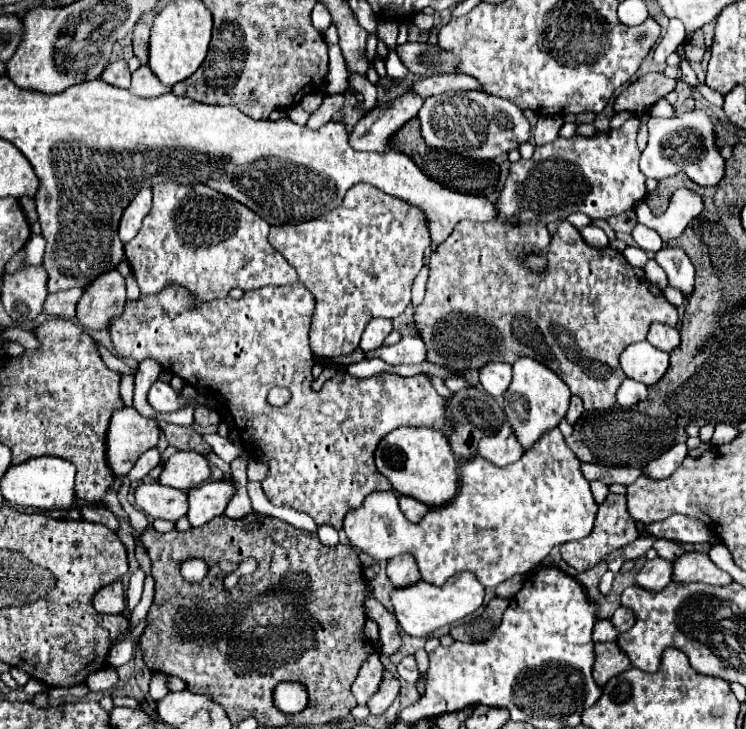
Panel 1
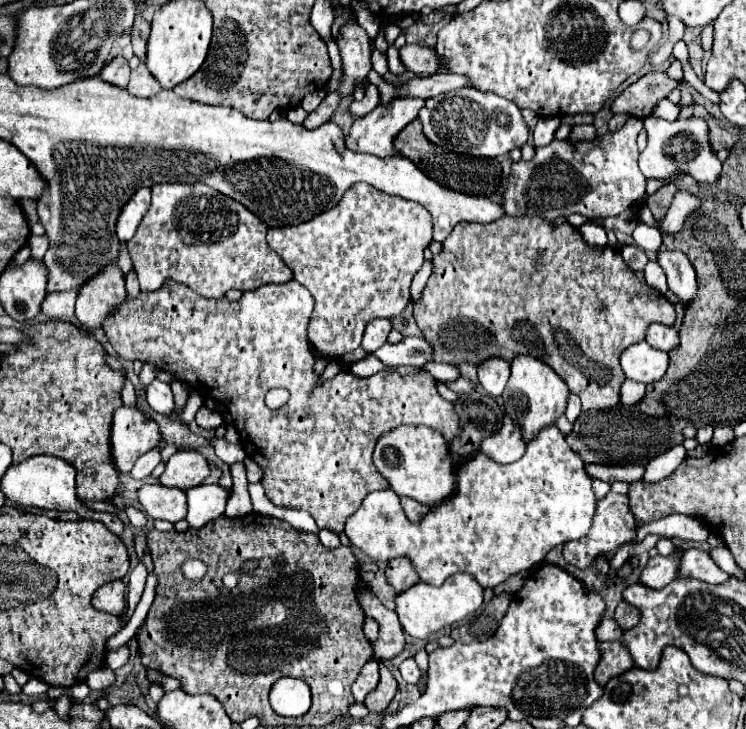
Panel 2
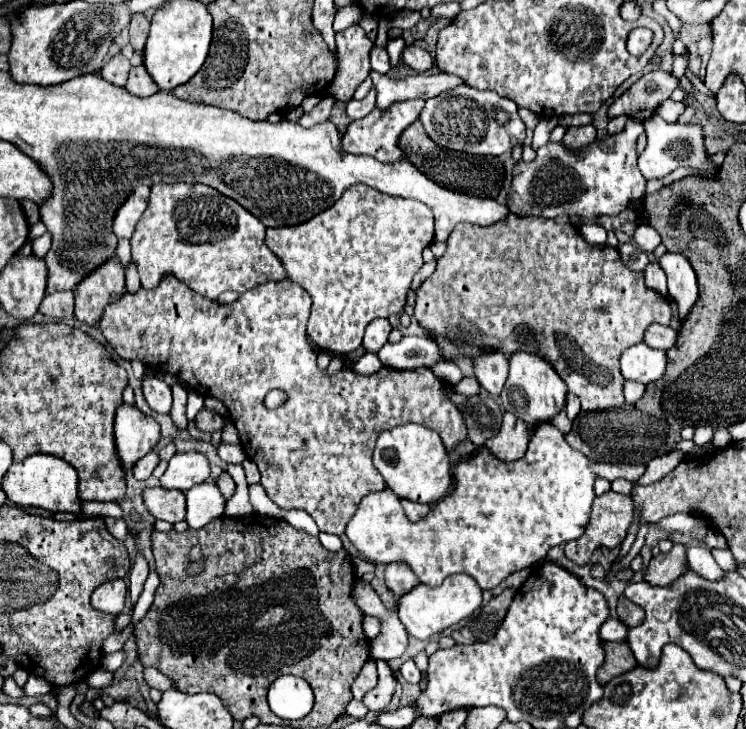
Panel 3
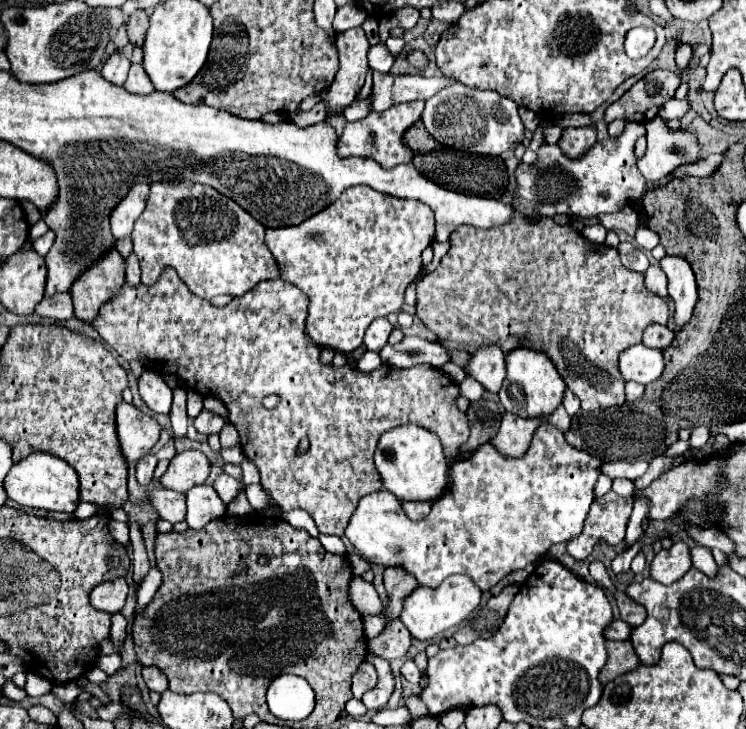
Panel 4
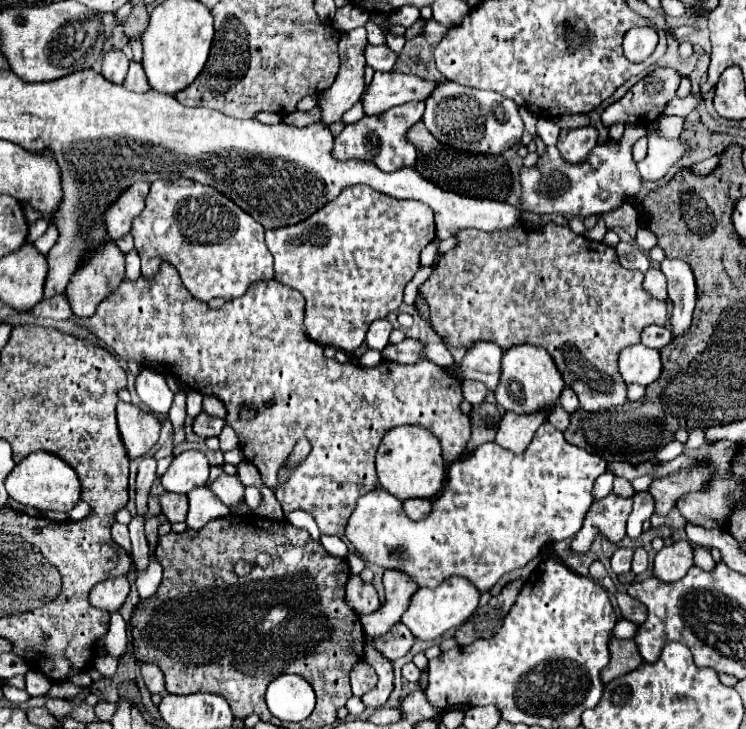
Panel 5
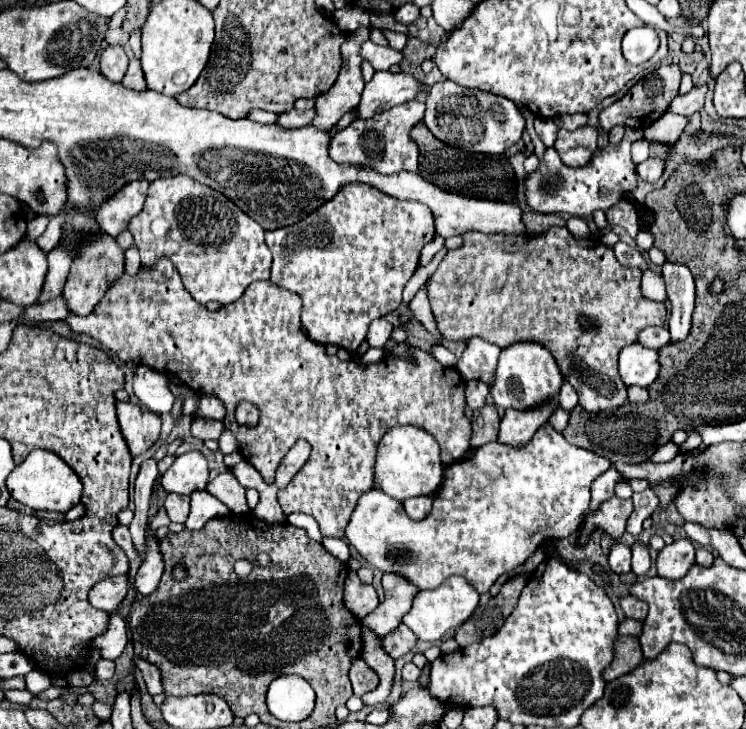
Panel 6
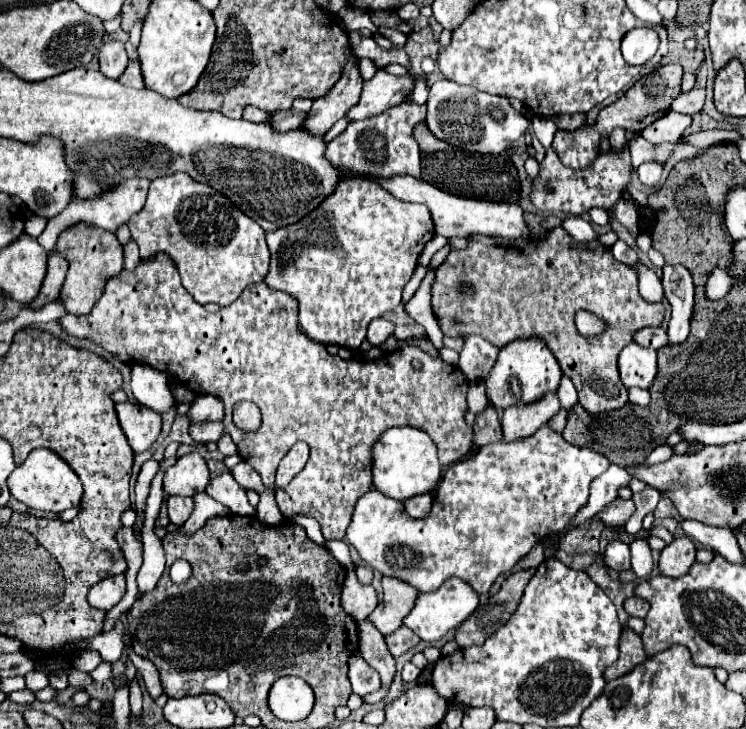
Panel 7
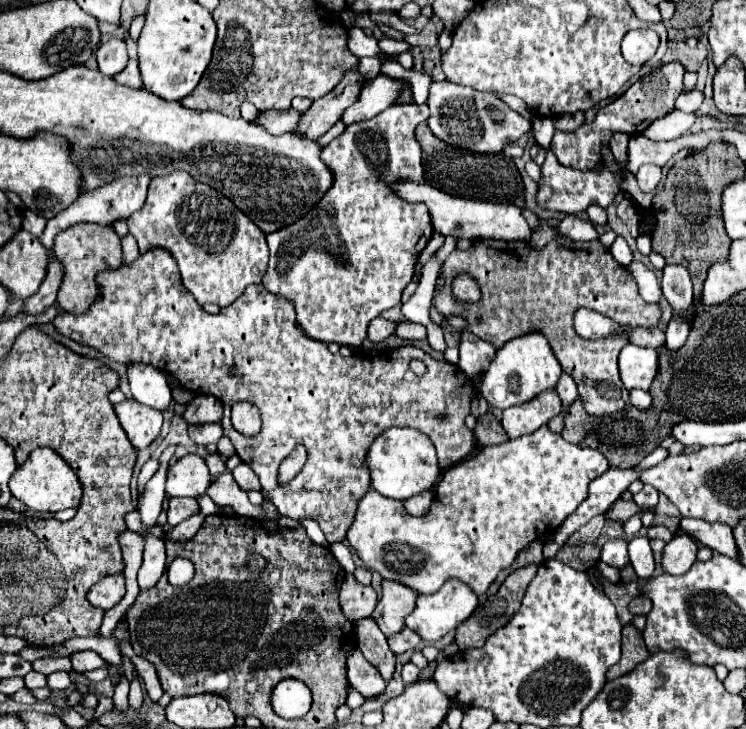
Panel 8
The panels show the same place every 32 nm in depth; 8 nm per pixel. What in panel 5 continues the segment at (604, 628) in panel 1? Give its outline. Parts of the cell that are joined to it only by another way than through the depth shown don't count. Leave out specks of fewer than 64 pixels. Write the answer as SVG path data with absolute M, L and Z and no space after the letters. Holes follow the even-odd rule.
M618 620L614 628L614 638L632 638L636 634L638 624L630 624L630 620Z

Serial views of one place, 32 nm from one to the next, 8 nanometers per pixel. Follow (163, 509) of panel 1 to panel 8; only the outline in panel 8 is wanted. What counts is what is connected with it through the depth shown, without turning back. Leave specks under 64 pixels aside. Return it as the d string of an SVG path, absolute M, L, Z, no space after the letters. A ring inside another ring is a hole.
M170 498L170 508L168 508L168 524L176 526L182 520L194 516L200 512L200 504L194 498Z

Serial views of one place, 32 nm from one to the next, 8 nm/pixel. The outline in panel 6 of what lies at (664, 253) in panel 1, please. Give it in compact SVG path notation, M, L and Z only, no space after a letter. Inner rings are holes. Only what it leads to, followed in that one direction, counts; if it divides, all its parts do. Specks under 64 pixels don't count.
M670 264L662 266L662 276L666 282L666 294L672 304L668 330L670 340L680 342L690 332L690 318L694 310L694 278L684 264Z

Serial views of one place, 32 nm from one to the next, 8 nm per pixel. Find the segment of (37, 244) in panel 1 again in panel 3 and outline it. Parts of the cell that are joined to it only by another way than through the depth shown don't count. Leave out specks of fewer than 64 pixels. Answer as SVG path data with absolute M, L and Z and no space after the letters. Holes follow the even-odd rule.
M46 232L44 236L40 236L40 238L34 238L32 240L32 252L36 254L36 256L46 256L46 252L48 252L48 248L50 248L50 244L52 244L52 240L50 240L52 236Z

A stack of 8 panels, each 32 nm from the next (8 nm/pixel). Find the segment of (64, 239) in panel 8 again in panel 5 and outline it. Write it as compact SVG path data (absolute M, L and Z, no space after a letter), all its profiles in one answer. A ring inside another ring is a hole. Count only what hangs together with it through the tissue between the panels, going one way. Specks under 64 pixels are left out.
M106 240L104 244L100 244L100 248L92 248L92 252L88 252L88 260L84 260L84 264L80 264L80 268L76 268L76 272L72 274L72 280L68 282L66 288L66 296L70 302L70 308L76 316L92 316L96 312L96 306L122 282L124 278L124 254L122 250L116 246L114 240Z

